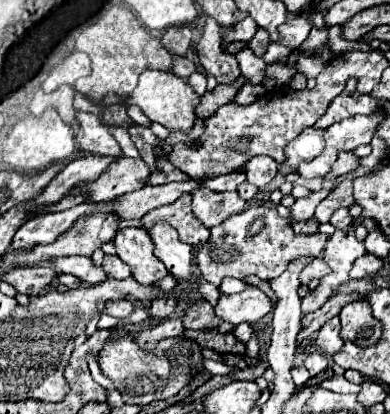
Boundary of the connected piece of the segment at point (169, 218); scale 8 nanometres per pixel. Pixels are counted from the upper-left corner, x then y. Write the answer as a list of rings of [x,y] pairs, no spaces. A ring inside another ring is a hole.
[[[182,196],[182,200],[176,200],[174,204],[154,208],[146,216],[140,218],[140,226],[144,230],[150,230],[158,222],[168,222],[176,228],[180,234],[180,240],[190,246],[202,246],[210,238],[210,230],[194,216],[190,206],[192,196]]]

